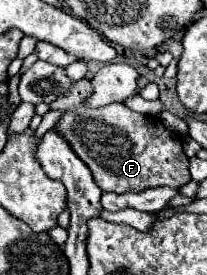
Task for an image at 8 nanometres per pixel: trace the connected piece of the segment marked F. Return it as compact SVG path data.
M89 79L75 81L67 93L51 103L51 109L65 111L57 123L57 131L71 143L75 155L91 169L95 183L103 191L127 193L161 185L179 189L191 181L189 159L183 153L183 143L161 123L161 119L135 113L127 105L101 109L79 107L79 99L83 99L87 91L91 91Z

